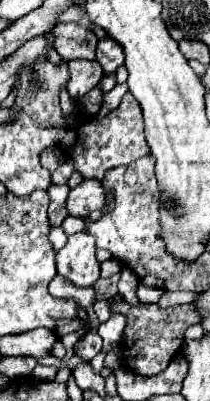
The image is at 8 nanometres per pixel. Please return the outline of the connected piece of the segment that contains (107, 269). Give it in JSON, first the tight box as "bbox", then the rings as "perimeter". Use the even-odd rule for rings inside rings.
{"bbox":[100,258,122,278],"perimeter":[[[114,258],[106,260],[100,264],[100,277],[101,278],[110,277],[120,272],[121,269],[122,265],[118,260]]]}

